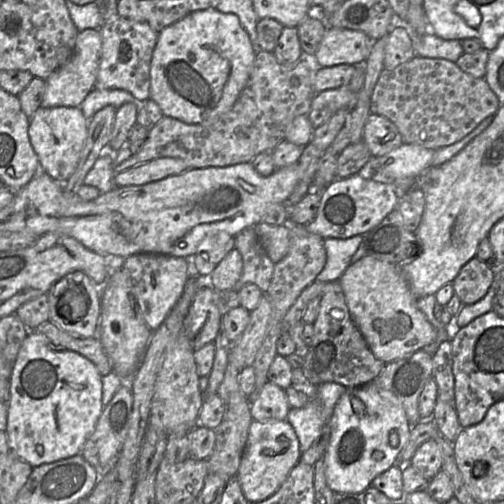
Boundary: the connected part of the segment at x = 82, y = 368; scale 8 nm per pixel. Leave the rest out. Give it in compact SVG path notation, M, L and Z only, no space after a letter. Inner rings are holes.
M30 331L12 364L7 425L9 446L31 467L80 454L103 411L102 376L77 352L53 347L49 339Z

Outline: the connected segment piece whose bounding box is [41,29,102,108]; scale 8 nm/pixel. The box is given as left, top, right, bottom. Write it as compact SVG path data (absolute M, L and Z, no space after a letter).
M85 29L78 33L71 58L54 71L45 81L46 90L42 107L80 107L86 96L96 86L102 58L102 37L99 29Z

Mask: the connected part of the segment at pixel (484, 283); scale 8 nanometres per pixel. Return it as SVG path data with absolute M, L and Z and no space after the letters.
M476 257L460 269L452 286L463 305L474 304L486 295L495 278L495 271L493 261L485 262Z

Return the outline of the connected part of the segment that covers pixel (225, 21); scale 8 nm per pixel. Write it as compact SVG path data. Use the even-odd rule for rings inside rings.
M207 8L191 12L175 23L164 28L158 35L150 65L150 98L159 105L165 116L175 118L184 123L199 124L214 120L216 117L227 112L240 96L249 80L255 57L256 51L250 41L247 31L242 27L237 15L233 13L223 13L216 8Z

